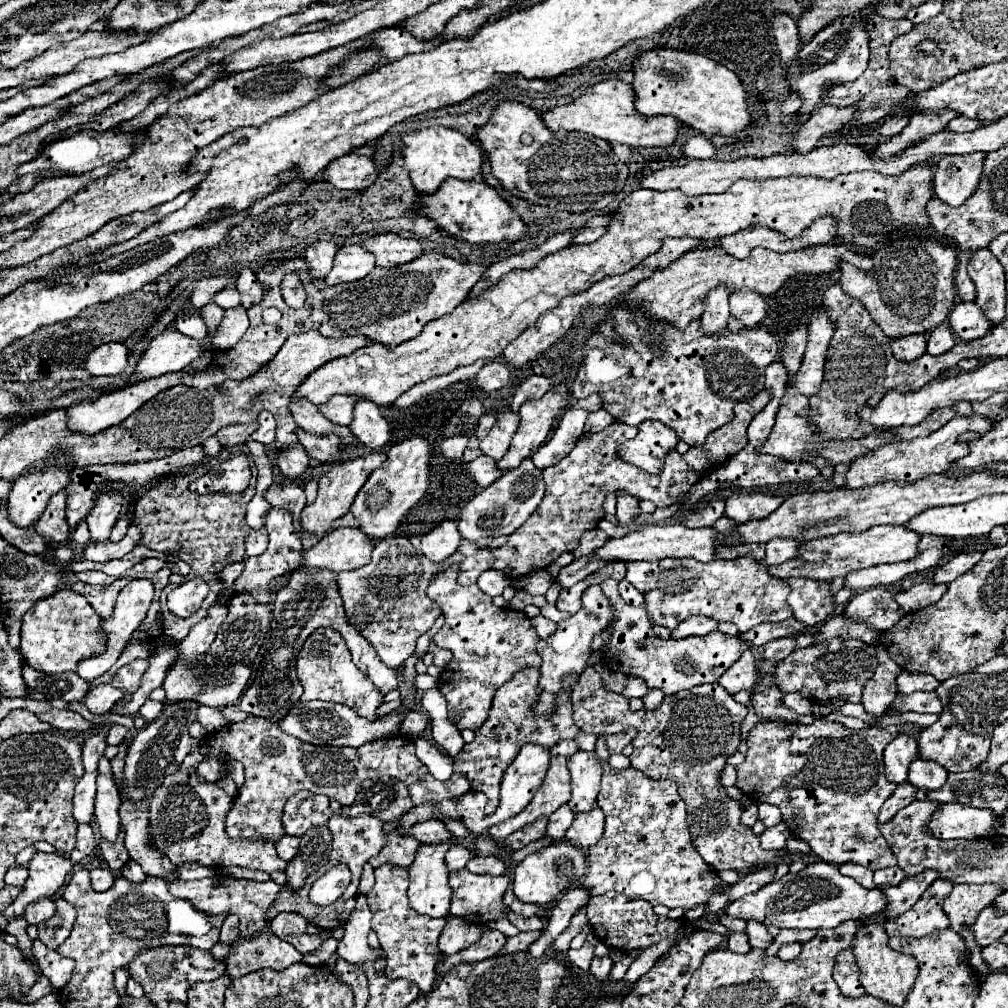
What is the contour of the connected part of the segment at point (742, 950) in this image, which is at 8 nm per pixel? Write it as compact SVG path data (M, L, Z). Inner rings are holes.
M730 932L726 944L728 944L728 948L730 948L732 952L736 952L736 954L746 954L746 952L750 950L746 932Z

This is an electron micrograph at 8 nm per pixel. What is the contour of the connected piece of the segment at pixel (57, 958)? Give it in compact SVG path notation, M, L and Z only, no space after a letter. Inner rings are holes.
M34 940L34 948L32 950L34 950L34 956L38 960L42 976L46 976L50 980L52 988L56 992L60 992L70 980L70 974L72 974L72 968L74 968L74 960L60 956L56 950L46 948L40 940Z

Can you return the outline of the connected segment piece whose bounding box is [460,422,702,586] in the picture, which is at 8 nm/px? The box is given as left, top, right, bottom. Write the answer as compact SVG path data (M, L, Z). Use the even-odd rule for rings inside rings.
M614 422L606 430L598 434L584 434L572 452L564 456L558 464L542 470L542 478L546 484L546 492L542 498L542 504L532 512L530 520L522 524L514 534L508 536L506 544L500 548L490 546L478 546L476 552L464 554L462 558L462 572L460 572L460 584L470 586L476 584L478 576L486 570L508 570L510 580L518 580L522 576L528 576L536 570L544 570L554 558L558 558L564 552L572 552L578 548L580 538L586 530L594 528L602 518L602 502L606 494L624 490L638 500L652 500L656 506L666 508L670 504L684 504L690 488L702 478L698 476L674 450L666 456L664 472L658 476L652 476L632 464L626 464L618 458L616 448L632 440L636 436L636 428Z

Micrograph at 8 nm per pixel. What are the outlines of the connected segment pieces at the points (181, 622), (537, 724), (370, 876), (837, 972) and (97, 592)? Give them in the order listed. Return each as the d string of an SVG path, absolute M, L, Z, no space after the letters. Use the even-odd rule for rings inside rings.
M216 578L216 584L210 584L212 594L209 593L207 595L198 612L194 612L190 618L180 618L180 616L176 616L176 614L172 614L172 612L168 610L166 604L167 596L169 592L174 590L177 586L176 584L169 583L162 591L160 595L160 612L162 616L164 616L164 634L170 636L170 638L174 638L174 640L184 640L184 636L190 632L190 628L206 616L208 606L211 606L212 602L216 600L216 592L214 592L214 590L218 590L218 578Z
M524 668L522 672L516 672L508 684L498 688L490 716L482 724L482 728L476 732L474 740L470 744L464 744L462 752L454 758L454 772L464 774L472 790L484 792L488 800L492 802L492 810L498 808L498 796L500 796L500 780L508 764L514 760L518 750L526 742L536 742L544 748L552 748L556 742L564 738L574 738L578 734L578 726L574 724L573 709L571 702L572 688L578 680L577 675L570 674L564 679L562 691L559 693L555 707L546 715L538 716L534 713L534 700L538 700L538 668ZM508 740L508 756L502 756L502 748Z
M366 864L366 868L362 870L362 876L360 876L358 892L360 892L360 894L368 894L372 886L374 886L374 868L372 868L370 864Z
M852 948L842 950L836 958L836 968L834 968L834 980L840 988L840 992L848 998L860 998L864 994L864 988L860 984L860 972L854 962Z
M118 578L116 582L112 582L108 586L90 586L84 582L74 582L68 588L82 594L88 600L88 604L98 612L100 618L108 618L114 608L116 596L118 596L120 588L124 588L126 582L128 582L128 578Z

